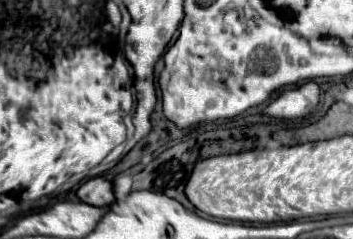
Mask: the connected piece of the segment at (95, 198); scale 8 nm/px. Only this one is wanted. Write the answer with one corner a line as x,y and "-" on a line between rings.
103,176
91,178
77,190
77,196
83,202
91,202
91,206
109,206
115,202
113,182

